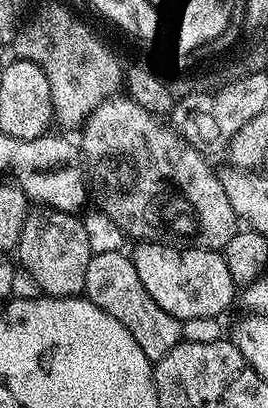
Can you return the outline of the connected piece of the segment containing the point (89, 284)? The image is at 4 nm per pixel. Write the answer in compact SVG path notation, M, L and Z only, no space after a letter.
M125 250L109 251L99 255L91 254L88 269L84 272L84 295L85 298L92 301L92 305L104 309L104 313L108 313L108 317L116 317L116 321L120 321L120 325L124 325L124 329L128 329L128 333L132 333L136 345L140 345L140 349L144 349L144 357L148 357L151 364L159 363L176 344L183 342L182 320L172 317L172 313L160 309L160 305L156 305L156 301L152 301L148 289L144 289L144 284L140 281L140 273L136 273L133 258Z

